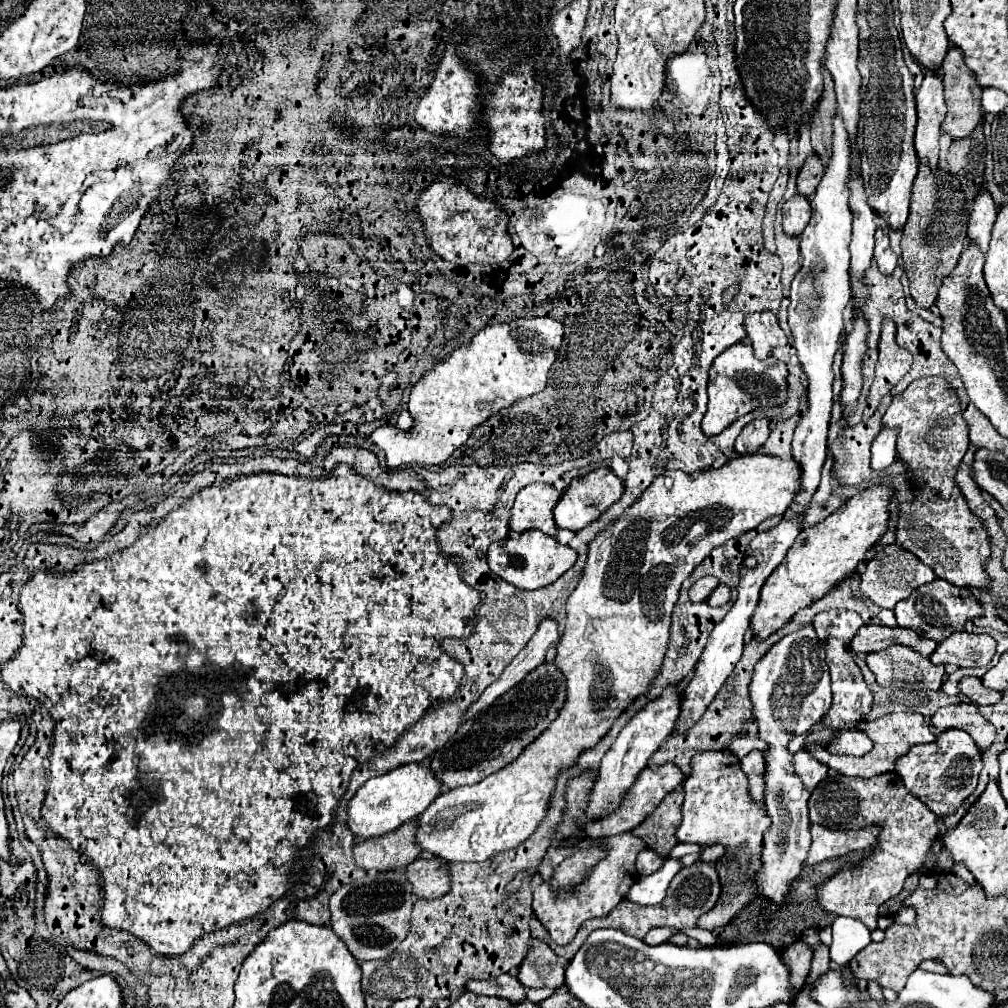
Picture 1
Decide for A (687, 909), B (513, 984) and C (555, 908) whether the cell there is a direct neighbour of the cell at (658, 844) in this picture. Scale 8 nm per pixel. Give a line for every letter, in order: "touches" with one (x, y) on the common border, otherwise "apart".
A: apart
B: apart
C: touches (639, 837)

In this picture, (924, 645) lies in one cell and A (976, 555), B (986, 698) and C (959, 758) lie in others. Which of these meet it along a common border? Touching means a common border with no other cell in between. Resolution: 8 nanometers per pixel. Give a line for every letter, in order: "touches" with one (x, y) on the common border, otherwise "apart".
A: apart
B: apart
C: apart

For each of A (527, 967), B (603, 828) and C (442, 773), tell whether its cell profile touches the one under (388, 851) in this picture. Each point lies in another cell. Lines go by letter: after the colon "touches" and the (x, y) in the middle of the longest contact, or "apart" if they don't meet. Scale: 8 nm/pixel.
A: apart
B: apart
C: apart

